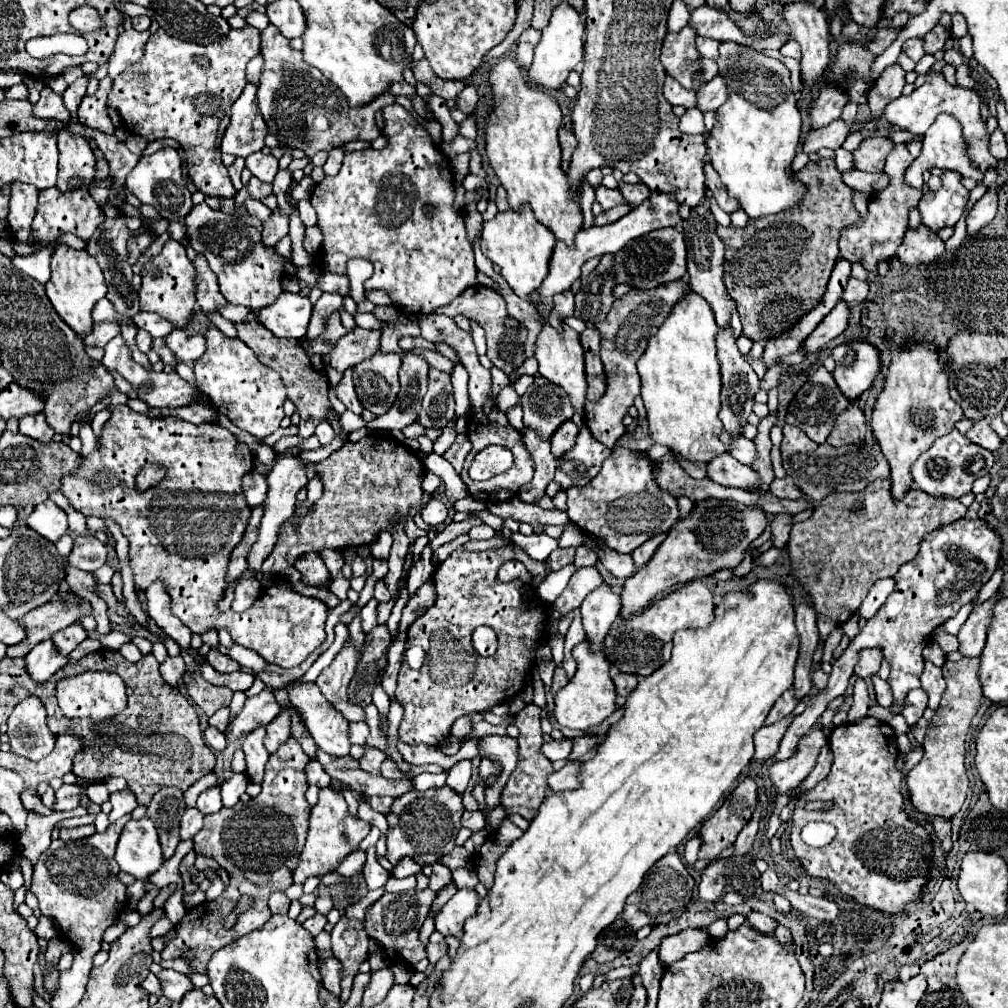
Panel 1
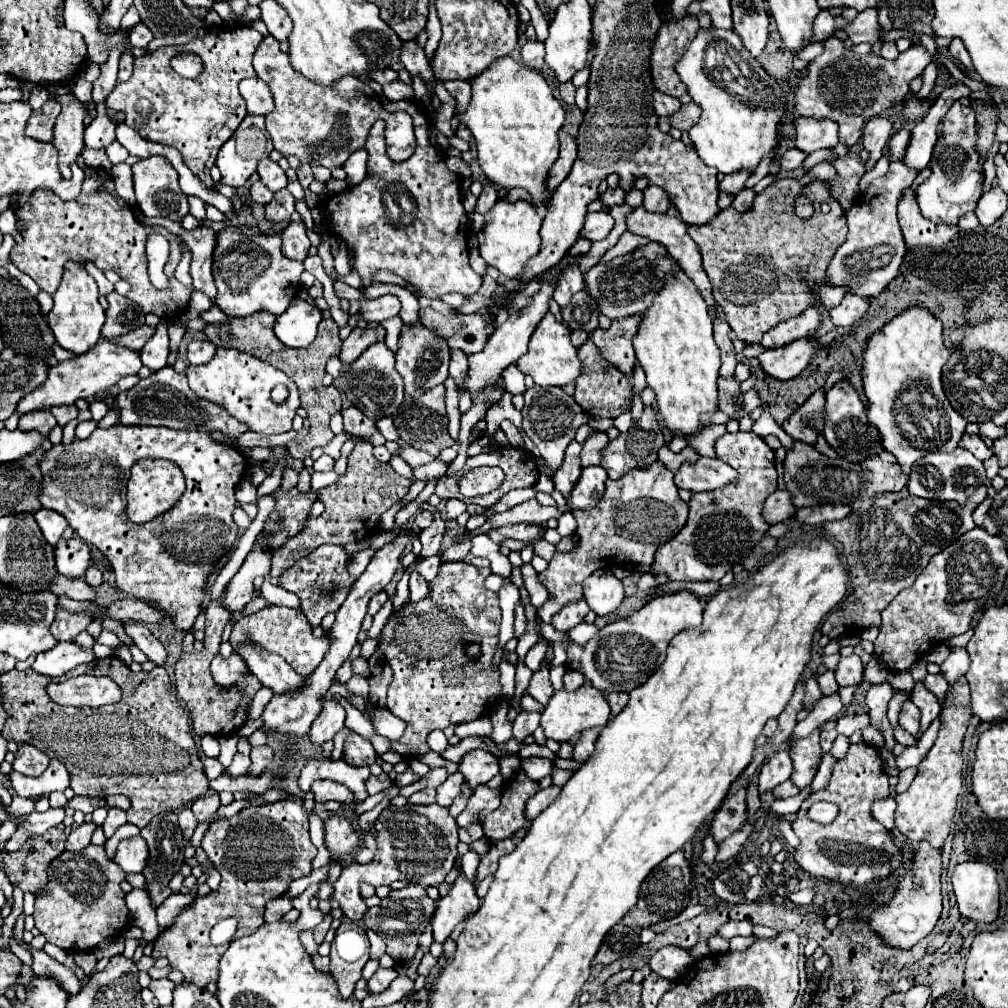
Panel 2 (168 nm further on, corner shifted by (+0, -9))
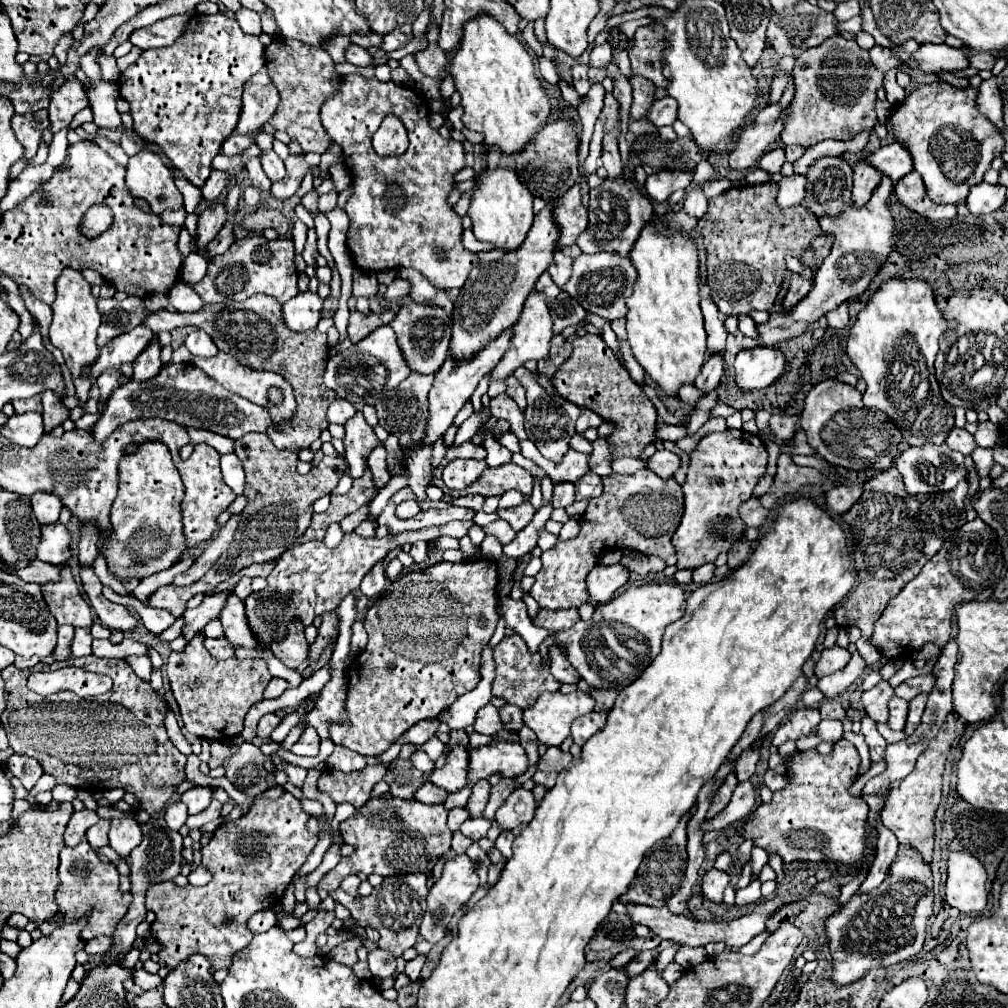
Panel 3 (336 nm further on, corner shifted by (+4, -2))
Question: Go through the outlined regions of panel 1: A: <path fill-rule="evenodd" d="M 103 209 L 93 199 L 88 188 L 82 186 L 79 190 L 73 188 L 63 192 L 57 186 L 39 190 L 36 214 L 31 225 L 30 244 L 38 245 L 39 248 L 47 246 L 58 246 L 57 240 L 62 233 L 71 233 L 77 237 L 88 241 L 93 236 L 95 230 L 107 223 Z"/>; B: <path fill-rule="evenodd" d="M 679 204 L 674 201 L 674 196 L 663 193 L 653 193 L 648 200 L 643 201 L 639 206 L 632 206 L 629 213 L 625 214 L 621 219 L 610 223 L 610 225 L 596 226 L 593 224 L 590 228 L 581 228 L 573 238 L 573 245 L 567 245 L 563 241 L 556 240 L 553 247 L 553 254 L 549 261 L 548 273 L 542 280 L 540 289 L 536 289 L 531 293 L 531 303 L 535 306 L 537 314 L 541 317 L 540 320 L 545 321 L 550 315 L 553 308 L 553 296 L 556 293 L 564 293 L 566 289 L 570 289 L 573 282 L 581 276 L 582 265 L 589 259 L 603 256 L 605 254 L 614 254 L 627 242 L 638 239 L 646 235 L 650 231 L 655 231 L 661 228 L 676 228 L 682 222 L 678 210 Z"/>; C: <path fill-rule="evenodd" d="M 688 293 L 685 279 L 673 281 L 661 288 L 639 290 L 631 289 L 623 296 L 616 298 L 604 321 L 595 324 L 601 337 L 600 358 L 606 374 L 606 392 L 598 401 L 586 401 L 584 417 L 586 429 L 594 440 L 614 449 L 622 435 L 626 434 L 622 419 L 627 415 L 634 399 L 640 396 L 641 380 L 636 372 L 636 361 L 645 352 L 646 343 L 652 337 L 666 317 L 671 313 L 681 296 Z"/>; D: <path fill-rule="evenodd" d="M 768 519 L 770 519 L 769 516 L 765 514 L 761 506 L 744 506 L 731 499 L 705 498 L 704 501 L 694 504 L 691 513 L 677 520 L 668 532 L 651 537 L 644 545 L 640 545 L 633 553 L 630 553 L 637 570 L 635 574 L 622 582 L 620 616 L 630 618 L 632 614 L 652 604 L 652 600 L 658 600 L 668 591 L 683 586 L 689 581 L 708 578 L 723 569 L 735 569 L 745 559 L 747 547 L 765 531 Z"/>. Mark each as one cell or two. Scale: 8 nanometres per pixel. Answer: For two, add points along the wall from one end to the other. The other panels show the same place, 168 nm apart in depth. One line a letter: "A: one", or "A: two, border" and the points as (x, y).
A: one
B: one
C: one
D: two, border (667, 532), (648, 560), (637, 569)

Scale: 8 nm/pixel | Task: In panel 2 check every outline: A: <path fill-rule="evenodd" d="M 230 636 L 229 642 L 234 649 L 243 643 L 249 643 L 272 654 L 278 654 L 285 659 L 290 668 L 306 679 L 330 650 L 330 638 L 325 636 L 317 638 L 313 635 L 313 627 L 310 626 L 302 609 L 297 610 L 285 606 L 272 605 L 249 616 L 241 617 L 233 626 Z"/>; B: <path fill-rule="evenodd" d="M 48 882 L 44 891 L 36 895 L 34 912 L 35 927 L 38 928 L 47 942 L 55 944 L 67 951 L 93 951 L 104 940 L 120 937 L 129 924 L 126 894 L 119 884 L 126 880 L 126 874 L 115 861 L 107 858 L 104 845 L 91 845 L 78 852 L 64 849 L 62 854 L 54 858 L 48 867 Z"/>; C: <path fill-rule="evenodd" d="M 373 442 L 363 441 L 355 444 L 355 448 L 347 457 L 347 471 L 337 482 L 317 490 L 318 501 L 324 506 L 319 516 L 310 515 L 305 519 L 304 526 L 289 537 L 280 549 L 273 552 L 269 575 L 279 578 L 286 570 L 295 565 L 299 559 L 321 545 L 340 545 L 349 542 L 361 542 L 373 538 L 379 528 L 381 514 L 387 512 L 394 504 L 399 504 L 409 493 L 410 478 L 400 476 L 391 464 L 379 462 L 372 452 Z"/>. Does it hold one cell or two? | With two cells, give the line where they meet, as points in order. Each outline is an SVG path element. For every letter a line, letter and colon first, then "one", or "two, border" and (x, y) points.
A: one
B: one
C: one

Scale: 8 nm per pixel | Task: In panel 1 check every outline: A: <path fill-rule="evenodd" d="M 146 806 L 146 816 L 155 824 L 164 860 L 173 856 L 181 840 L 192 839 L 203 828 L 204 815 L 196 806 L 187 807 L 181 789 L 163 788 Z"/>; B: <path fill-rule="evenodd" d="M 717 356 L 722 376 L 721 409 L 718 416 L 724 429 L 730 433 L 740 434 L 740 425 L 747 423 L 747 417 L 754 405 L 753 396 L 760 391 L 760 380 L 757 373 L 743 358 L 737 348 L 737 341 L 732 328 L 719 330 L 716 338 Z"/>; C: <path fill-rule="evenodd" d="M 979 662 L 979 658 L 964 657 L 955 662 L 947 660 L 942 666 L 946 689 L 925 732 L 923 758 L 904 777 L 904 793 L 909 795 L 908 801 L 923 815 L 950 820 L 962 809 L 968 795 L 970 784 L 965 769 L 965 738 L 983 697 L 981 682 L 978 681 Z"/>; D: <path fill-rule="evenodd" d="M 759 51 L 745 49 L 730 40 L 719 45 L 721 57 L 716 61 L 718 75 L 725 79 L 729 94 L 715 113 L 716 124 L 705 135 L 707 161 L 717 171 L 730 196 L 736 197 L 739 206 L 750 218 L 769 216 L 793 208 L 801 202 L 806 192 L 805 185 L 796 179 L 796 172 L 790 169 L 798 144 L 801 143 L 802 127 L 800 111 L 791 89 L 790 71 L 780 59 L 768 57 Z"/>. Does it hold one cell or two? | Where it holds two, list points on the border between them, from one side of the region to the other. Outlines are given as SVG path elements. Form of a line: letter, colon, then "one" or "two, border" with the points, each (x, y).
A: two, border (186, 806), (179, 820), (179, 836), (182, 839)
B: one
C: one
D: one

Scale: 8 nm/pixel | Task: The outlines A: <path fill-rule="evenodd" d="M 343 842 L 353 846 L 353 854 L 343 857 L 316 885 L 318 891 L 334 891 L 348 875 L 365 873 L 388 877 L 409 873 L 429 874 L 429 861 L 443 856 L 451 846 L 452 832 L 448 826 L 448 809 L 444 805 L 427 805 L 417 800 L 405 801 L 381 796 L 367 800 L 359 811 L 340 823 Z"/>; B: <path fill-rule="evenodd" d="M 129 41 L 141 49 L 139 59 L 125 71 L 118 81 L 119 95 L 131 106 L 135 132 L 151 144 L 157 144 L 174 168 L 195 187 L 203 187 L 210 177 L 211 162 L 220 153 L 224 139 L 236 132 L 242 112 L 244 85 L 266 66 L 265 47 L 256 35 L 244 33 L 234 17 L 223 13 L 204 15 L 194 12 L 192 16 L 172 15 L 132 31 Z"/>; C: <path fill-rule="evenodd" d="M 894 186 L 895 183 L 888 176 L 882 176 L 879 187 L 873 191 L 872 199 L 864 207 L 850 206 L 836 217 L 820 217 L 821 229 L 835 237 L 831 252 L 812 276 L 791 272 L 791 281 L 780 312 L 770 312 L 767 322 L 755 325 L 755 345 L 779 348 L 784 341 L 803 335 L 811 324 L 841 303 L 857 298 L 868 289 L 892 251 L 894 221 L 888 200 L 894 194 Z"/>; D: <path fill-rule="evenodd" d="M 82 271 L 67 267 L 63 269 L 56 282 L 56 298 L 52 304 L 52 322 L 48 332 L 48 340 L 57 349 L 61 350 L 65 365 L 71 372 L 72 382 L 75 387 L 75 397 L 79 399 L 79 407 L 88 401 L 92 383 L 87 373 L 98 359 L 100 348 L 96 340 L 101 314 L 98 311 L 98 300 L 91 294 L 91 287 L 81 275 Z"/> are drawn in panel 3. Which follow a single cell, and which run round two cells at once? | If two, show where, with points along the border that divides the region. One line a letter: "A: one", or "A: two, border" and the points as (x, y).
A: one
B: two, border (190, 16), (188, 26), (171, 45), (153, 47), (142, 51)
C: two, border (812, 275), (813, 284), (803, 298), (790, 310), (780, 311)
D: one

